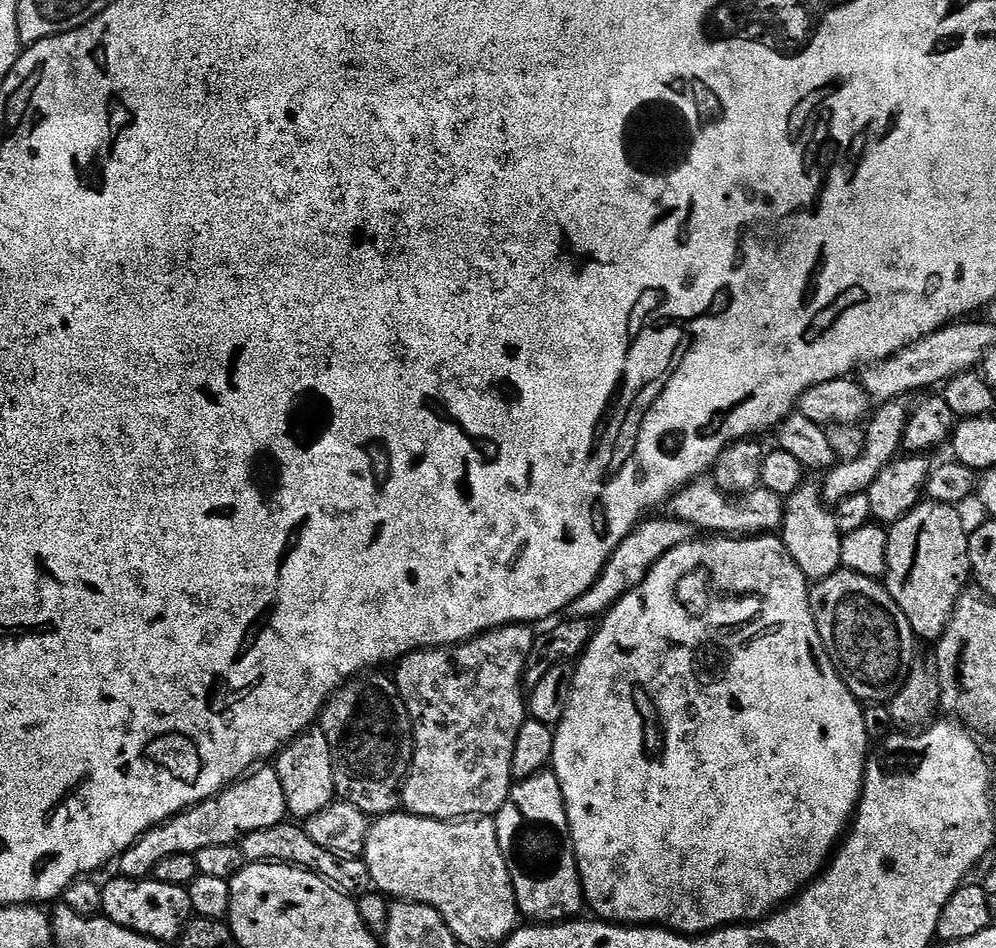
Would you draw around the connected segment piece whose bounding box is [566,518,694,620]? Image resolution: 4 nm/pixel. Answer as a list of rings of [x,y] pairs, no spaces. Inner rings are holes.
[[[648,518],[637,524],[635,530],[616,547],[614,554],[610,554],[606,566],[598,574],[598,578],[592,583],[590,590],[586,590],[586,594],[579,596],[566,610],[567,619],[592,620],[603,617],[609,608],[615,606],[623,596],[630,594],[630,590],[634,590],[644,581],[646,574],[650,574],[652,567],[665,554],[693,539],[694,530],[681,520],[652,519]]]

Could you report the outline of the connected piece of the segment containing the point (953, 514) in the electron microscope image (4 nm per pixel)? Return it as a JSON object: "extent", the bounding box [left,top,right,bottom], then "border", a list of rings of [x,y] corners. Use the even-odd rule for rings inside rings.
{"extent":[886,502,972,642],"border":[[[921,502],[910,514],[891,525],[888,533],[886,587],[906,614],[917,641],[935,642],[952,621],[956,603],[970,584],[972,567],[968,557],[969,529],[964,529],[961,509],[950,504]]]}

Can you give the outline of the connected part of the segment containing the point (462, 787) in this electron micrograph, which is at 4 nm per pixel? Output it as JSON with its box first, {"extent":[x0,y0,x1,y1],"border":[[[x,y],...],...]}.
{"extent":[394,624,537,820],"border":[[[526,624],[491,628],[462,644],[446,648],[421,648],[395,665],[394,679],[402,702],[412,719],[412,764],[400,789],[403,811],[427,820],[462,820],[495,817],[506,802],[514,783],[514,742],[526,719],[524,667],[537,633]]]}

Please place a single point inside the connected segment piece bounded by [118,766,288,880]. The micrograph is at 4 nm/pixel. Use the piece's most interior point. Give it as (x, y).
(255, 802)

